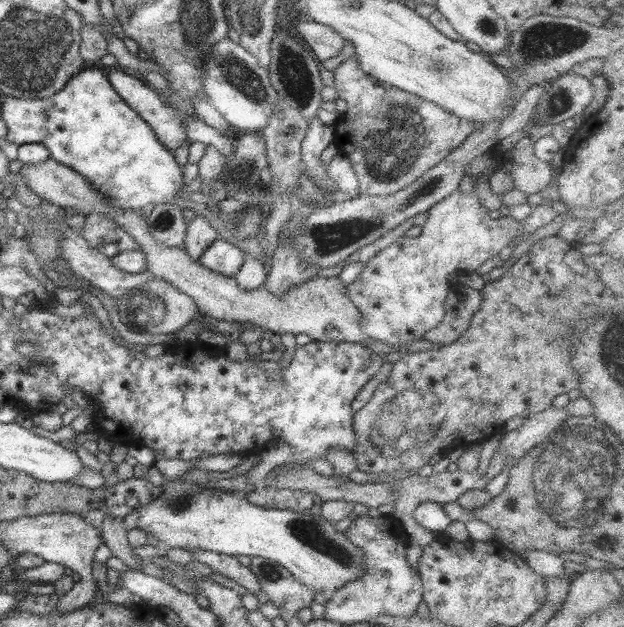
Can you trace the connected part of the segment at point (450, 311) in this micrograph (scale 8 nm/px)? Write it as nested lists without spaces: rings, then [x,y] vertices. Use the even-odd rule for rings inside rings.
[[[459,282],[449,285],[447,298],[443,303],[445,315],[439,325],[424,333],[422,340],[436,343],[436,346],[455,343],[464,330],[469,328],[471,315],[480,308],[480,302],[479,291]]]

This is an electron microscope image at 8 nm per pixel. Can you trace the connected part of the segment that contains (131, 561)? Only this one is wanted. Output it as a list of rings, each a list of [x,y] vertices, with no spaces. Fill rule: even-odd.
[[[107,513],[98,529],[101,532],[103,543],[111,552],[111,556],[119,558],[127,568],[135,571],[139,559],[133,554],[130,544],[125,539],[128,530],[123,527],[122,515]]]

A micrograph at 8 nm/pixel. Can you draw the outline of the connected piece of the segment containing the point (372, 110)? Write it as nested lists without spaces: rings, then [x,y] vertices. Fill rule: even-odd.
[[[349,57],[341,62],[332,73],[334,74],[333,87],[338,98],[345,100],[347,107],[345,113],[338,113],[333,124],[332,144],[338,150],[338,154],[343,155],[351,163],[351,169],[357,175],[357,183],[359,183],[357,188],[359,195],[391,194],[405,188],[405,185],[413,183],[428,168],[448,156],[465,140],[466,136],[469,136],[469,133],[474,131],[473,123],[469,119],[457,118],[431,101],[377,82],[377,79],[363,73],[355,57]]]

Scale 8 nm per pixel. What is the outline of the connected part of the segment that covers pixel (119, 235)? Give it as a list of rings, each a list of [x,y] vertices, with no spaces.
[[[101,216],[99,226],[97,226],[97,218],[84,218],[81,236],[87,241],[90,247],[96,248],[101,254],[111,258],[111,256],[121,253],[121,251],[129,251],[131,249],[139,249],[137,242],[119,228],[115,222],[112,222],[107,216]]]

